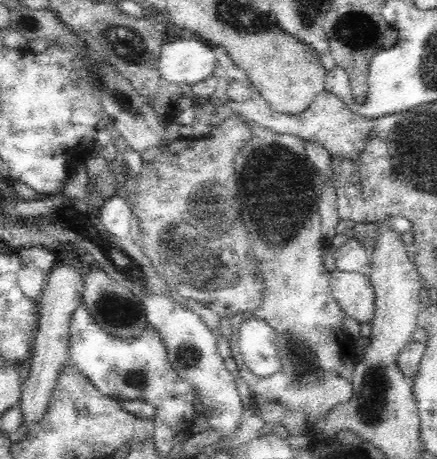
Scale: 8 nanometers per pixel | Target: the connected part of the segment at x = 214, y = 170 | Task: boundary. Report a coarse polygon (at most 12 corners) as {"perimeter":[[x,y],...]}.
{"perimeter":[[239,115],[119,187],[171,291],[264,303],[236,195]]}

